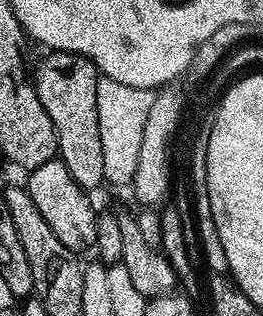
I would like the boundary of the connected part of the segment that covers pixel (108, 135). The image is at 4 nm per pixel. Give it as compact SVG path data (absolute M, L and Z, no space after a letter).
M98 76L95 87L99 143L103 143L103 175L111 186L132 186L135 167L139 167L139 146L143 144L143 126L151 112L154 90L143 87L127 87L127 83L115 83L115 79Z

